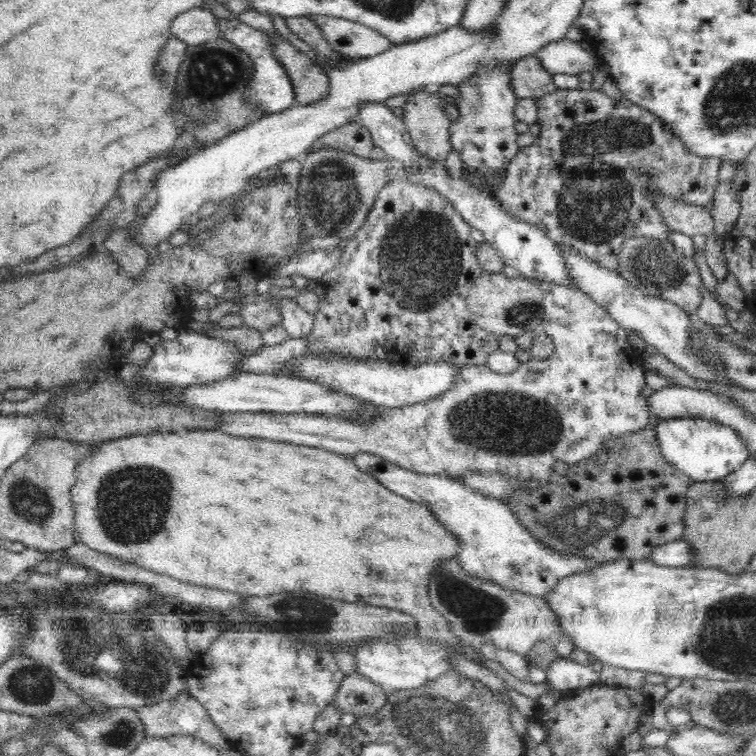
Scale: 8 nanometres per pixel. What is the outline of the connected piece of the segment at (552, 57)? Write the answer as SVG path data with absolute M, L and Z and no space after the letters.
M566 38L542 46L534 55L551 75L560 73L578 75L584 70L591 73L596 66L601 66L600 63L596 63L591 50L585 50L579 42Z

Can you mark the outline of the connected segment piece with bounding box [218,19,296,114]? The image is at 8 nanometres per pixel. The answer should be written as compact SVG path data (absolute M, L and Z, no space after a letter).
M220 19L218 28L220 37L245 52L253 64L253 75L245 92L246 101L260 107L265 114L276 114L276 112L284 112L288 108L294 107L296 105L294 87L285 68L273 53L273 44L268 34L237 19Z

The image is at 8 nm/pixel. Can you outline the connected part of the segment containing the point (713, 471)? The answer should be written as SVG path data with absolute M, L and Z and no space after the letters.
M700 417L666 418L653 424L661 454L666 462L673 464L695 482L721 480L738 470L750 456L746 444L737 432L716 420Z

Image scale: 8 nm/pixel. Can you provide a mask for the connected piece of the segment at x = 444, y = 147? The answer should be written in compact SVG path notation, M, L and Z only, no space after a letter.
M418 91L409 97L402 106L402 119L416 151L432 160L444 161L451 151L451 120L444 112L450 100L437 91Z

